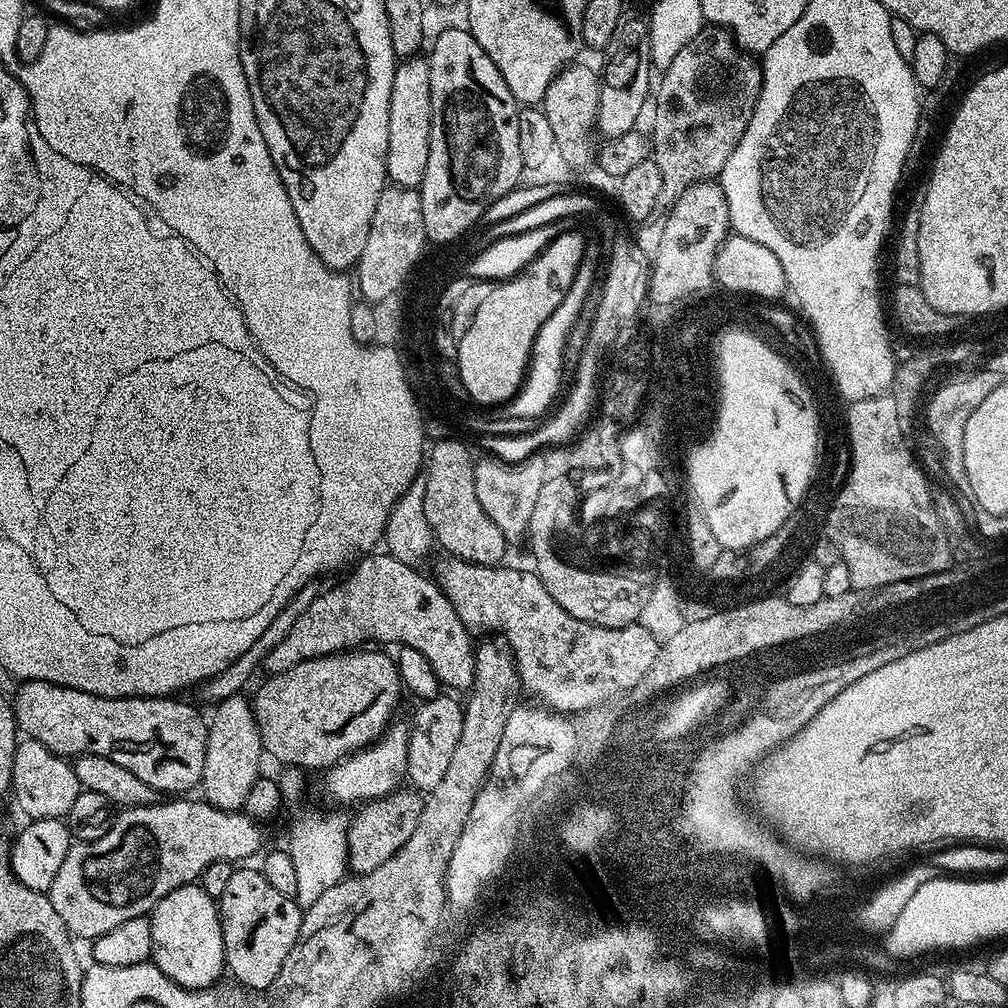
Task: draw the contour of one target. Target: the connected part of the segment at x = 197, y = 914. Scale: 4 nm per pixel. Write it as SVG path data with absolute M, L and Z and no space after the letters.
M193 882L166 894L152 908L150 913L152 921L152 960L158 967L184 988L211 988L217 983L220 975L225 975L224 939L222 938L222 926L220 925L220 909L217 901L199 883Z

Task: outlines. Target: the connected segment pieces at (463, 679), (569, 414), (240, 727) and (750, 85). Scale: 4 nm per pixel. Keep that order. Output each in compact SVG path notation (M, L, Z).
M389 554L376 555L365 555L341 584L324 588L314 598L290 634L266 654L263 671L277 676L303 660L352 650L367 645L367 640L381 640L384 644L420 650L445 689L471 689L476 681L474 636L458 618L450 598L446 598L435 579L427 580L415 572L418 570L413 565Z
M592 340L592 344L586 342L584 350L581 354L577 370L573 375L574 380L566 400L553 411L554 416L549 415L542 423L537 425L533 430L526 434L517 436L504 436L500 434L484 434L479 437L481 446L495 459L504 460L508 463L520 463L527 460L531 455L539 450L549 447L561 447L569 445L574 439L577 439L584 432L586 425L593 417L593 410L598 406L600 398L600 378L598 382L598 374L600 372L600 360L602 356L609 351L605 344L596 344L596 340Z
M236 693L221 700L215 705L213 716L210 716L206 762L203 763L203 778L200 790L207 803L224 811L239 811L243 809L245 800L254 782L260 778L260 766L264 759L264 743L261 742L261 732L258 730L256 713L251 706L251 699L245 693Z
M719 26L705 27L698 35L694 37L686 46L682 46L682 50L678 50L678 54L674 54L674 62L670 62L663 69L664 77L660 80L660 89L654 92L654 97L657 100L657 117L650 122L650 133L652 138L652 148L650 159L658 166L658 170L662 170L662 194L658 194L658 202L654 206L654 210L650 210L650 214L646 219L639 221L640 228L634 235L634 243L638 246L638 250L642 250L645 257L655 257L658 245L662 242L662 230L666 226L666 218L668 210L674 206L674 202L678 197L685 192L692 184L703 184L711 181L713 178L719 177L720 171L726 166L726 162L730 158L730 154L734 154L734 150L738 146L738 142L742 138L742 134L746 134L746 126L750 122L750 118L756 109L756 103L760 97L760 87L764 81L764 74L759 63L755 64L755 59L744 58L748 60L712 60L712 56L728 56L734 52L734 40L725 29Z

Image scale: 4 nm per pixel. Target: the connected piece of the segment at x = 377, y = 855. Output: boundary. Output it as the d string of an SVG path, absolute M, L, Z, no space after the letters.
M397 790L388 796L380 796L377 800L369 800L364 808L348 825L348 868L353 873L378 870L386 858L390 858L399 848L406 846L406 838L414 834L414 826L418 826L418 818L422 818L425 797L419 791L404 792Z

